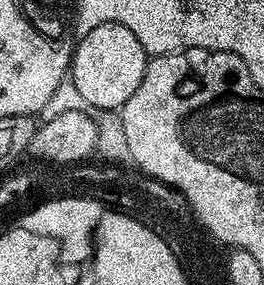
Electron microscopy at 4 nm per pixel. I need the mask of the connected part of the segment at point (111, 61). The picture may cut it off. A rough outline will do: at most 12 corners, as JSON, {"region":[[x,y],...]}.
{"region":[[129,27],[78,38],[69,72],[85,105],[122,110],[149,54]]}

